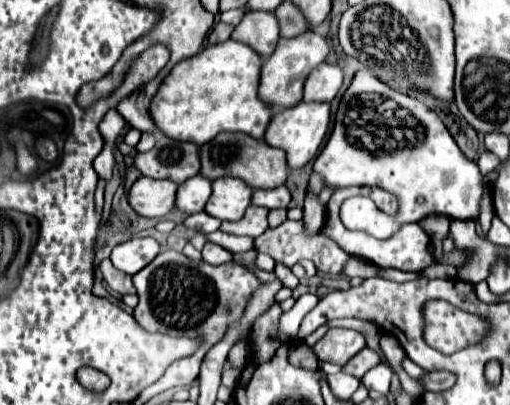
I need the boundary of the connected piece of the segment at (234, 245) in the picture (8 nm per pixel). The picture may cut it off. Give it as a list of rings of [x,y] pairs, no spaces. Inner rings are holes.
[[[215,231],[211,235],[207,235],[209,241],[225,247],[231,253],[243,253],[243,251],[251,251],[253,249],[253,239],[249,237],[237,237],[237,235],[229,235],[223,231]]]

